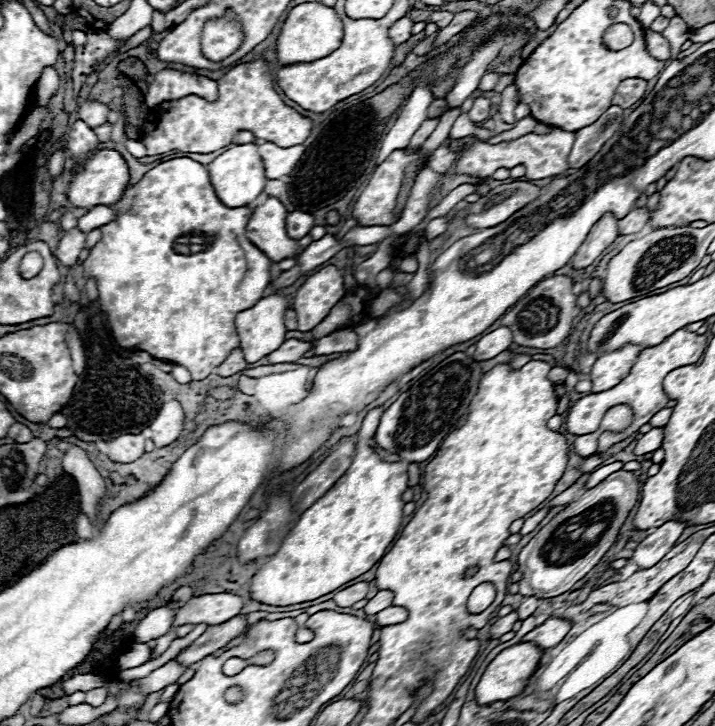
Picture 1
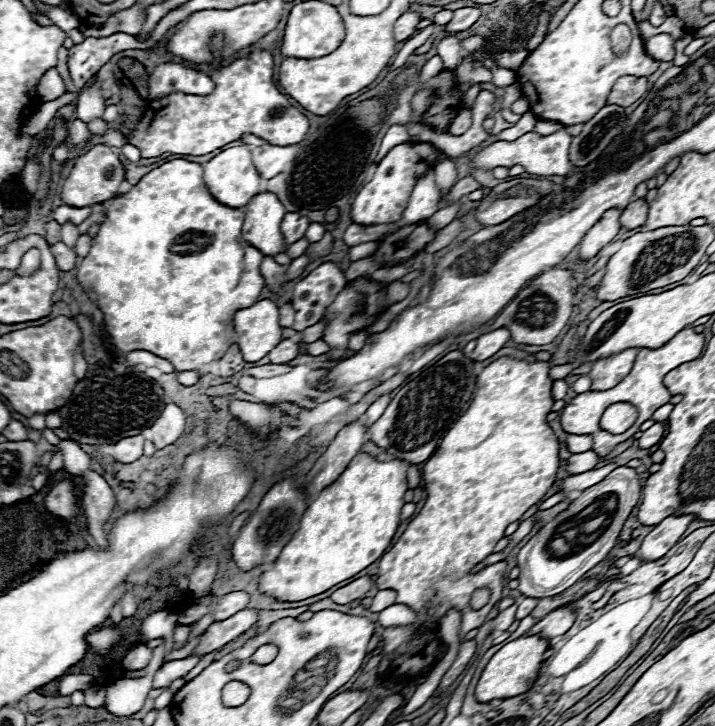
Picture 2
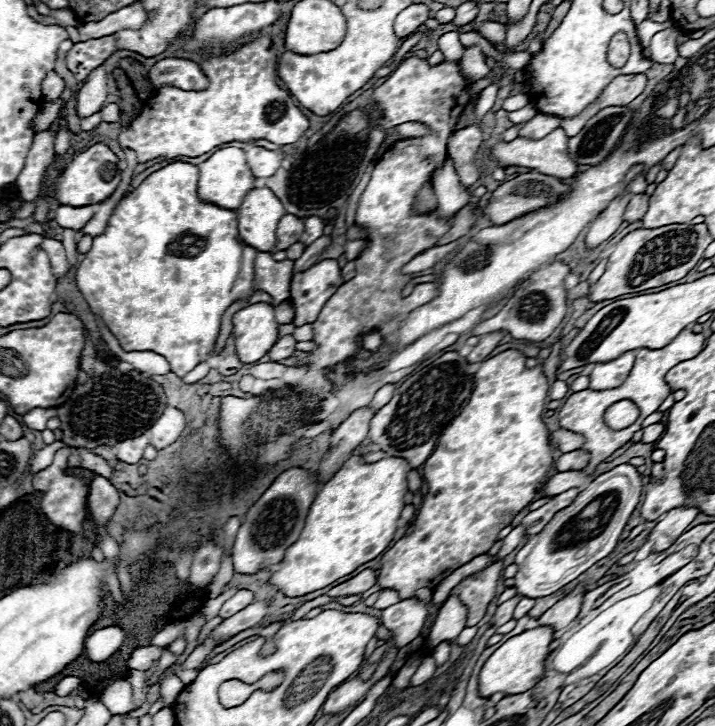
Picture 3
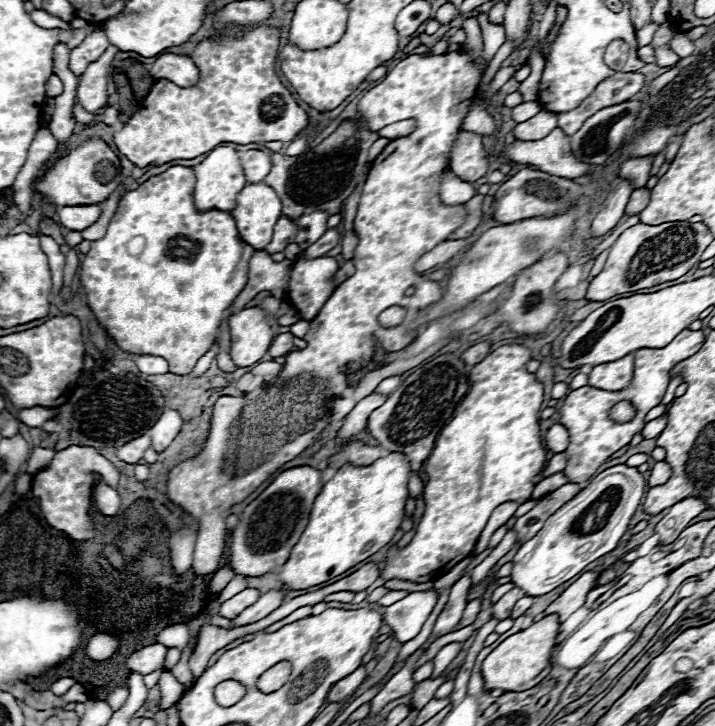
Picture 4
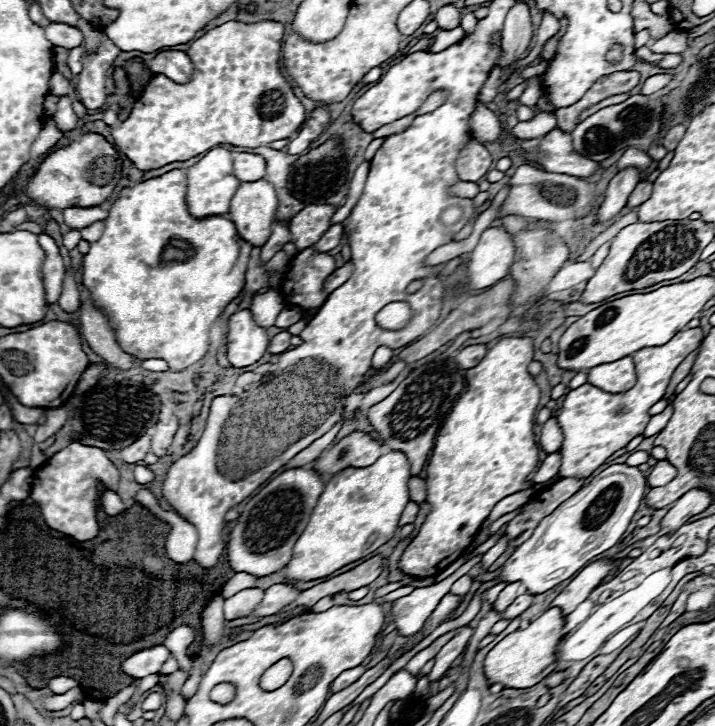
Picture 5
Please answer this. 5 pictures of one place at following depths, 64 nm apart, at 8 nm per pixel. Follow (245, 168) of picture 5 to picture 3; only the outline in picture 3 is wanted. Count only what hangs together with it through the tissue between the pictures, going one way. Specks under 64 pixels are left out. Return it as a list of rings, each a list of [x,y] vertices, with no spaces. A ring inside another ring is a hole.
[[[254,146],[246,152],[248,166],[256,178],[270,178],[282,166],[282,160],[286,156],[288,154],[284,150],[266,150],[266,148],[258,148],[258,146]]]

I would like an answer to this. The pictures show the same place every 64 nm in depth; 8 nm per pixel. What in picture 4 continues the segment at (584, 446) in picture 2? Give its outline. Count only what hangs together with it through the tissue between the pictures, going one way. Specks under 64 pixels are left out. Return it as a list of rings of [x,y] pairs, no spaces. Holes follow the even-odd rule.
[[[554,424],[554,426],[546,432],[544,440],[546,440],[548,450],[552,450],[552,452],[558,454],[558,452],[564,452],[564,450],[568,448],[568,444],[570,444],[570,434],[568,434],[568,430],[566,430],[562,424]]]

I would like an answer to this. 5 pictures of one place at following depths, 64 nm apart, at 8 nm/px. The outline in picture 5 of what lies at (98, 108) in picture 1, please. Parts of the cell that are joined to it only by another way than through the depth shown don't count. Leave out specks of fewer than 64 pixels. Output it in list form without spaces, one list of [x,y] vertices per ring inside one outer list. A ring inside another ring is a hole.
[[[104,38],[102,46],[94,54],[84,56],[84,70],[76,76],[76,94],[78,94],[78,100],[88,110],[96,110],[104,106],[106,72],[118,54],[120,50],[108,38]]]

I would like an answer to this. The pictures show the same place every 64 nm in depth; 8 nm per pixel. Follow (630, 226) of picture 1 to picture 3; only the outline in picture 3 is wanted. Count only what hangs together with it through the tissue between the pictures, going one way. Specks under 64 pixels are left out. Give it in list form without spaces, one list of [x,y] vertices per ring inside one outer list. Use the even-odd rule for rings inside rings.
[[[636,194],[624,212],[624,222],[632,224],[632,222],[640,222],[644,218],[644,212],[648,210],[648,196],[646,194]]]

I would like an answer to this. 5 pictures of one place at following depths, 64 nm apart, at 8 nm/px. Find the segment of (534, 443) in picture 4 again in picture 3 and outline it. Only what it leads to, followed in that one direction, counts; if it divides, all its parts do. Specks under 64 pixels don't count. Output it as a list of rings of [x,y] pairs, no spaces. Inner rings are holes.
[[[506,350],[482,362],[480,370],[474,374],[474,392],[468,406],[442,432],[436,450],[424,462],[424,478],[428,486],[424,504],[410,532],[384,552],[378,572],[380,588],[396,590],[400,600],[414,598],[420,588],[434,590],[456,568],[486,554],[498,540],[500,530],[534,500],[554,468],[554,446],[550,442],[550,432],[542,422],[546,396],[548,382],[542,366],[526,368],[526,356],[518,350]]]

